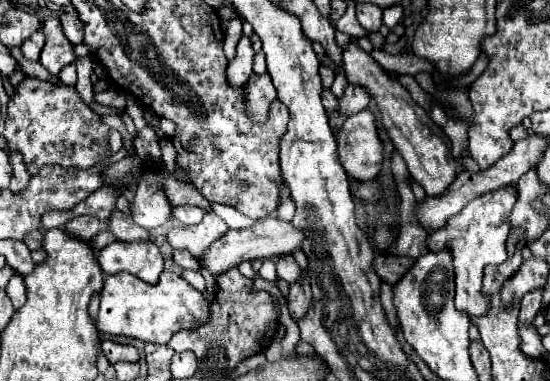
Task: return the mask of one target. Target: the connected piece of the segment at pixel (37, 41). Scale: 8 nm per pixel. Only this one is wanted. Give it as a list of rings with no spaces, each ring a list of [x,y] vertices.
[[[37,30],[29,40],[25,40],[25,42],[21,44],[23,56],[25,56],[27,60],[37,62],[37,60],[39,60],[39,52],[41,52],[41,48],[43,48],[43,42],[45,42],[45,38],[41,36],[41,30]]]

